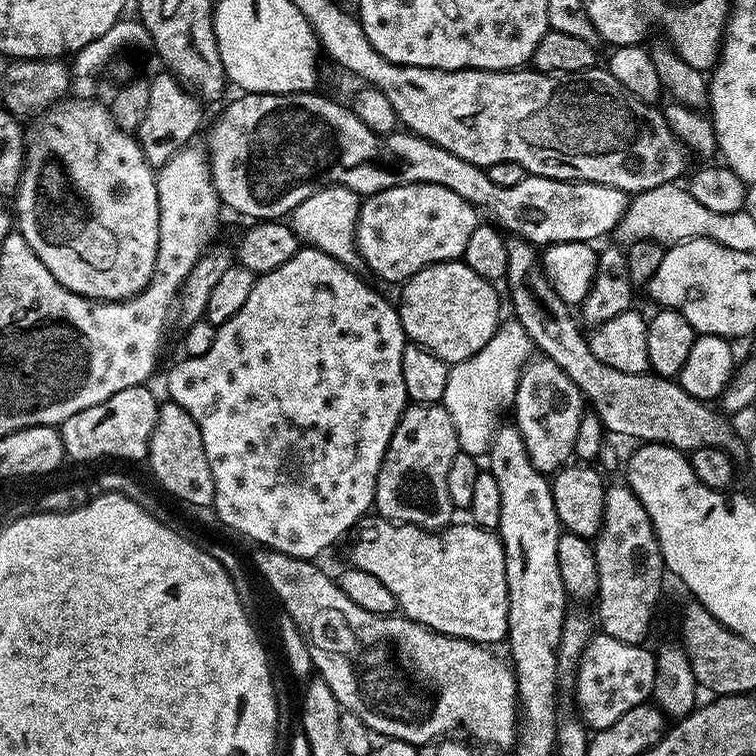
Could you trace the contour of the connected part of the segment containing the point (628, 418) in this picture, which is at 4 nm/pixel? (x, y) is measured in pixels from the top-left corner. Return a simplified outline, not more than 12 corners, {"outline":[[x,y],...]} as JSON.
{"outline":[[508,240],[506,300],[611,435],[726,449],[745,441],[675,379],[594,358],[537,245]]}

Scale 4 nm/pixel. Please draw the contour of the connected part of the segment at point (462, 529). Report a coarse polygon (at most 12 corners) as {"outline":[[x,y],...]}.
{"outline":[[369,519],[351,567],[397,609],[485,646],[507,641],[506,558],[471,522]]}

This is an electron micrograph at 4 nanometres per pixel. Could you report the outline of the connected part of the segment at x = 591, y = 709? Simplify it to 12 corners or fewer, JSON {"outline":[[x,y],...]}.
{"outline":[[593,635],[574,677],[579,719],[609,728],[652,695],[644,644]]}

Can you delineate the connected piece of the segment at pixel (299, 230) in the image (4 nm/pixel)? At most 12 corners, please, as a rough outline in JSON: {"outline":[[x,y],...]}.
{"outline":[[329,184],[290,213],[305,245],[346,267],[356,249],[360,193]]}

